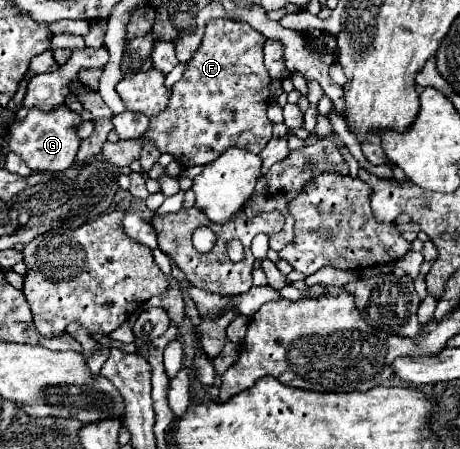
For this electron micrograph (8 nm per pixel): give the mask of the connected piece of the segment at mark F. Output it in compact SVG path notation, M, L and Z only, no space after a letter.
M209 21L199 49L187 61L185 75L173 85L167 109L151 117L143 139L155 141L161 153L171 153L187 169L207 165L231 147L259 155L273 127L267 119L271 77L263 65L263 43L265 37L247 23Z

